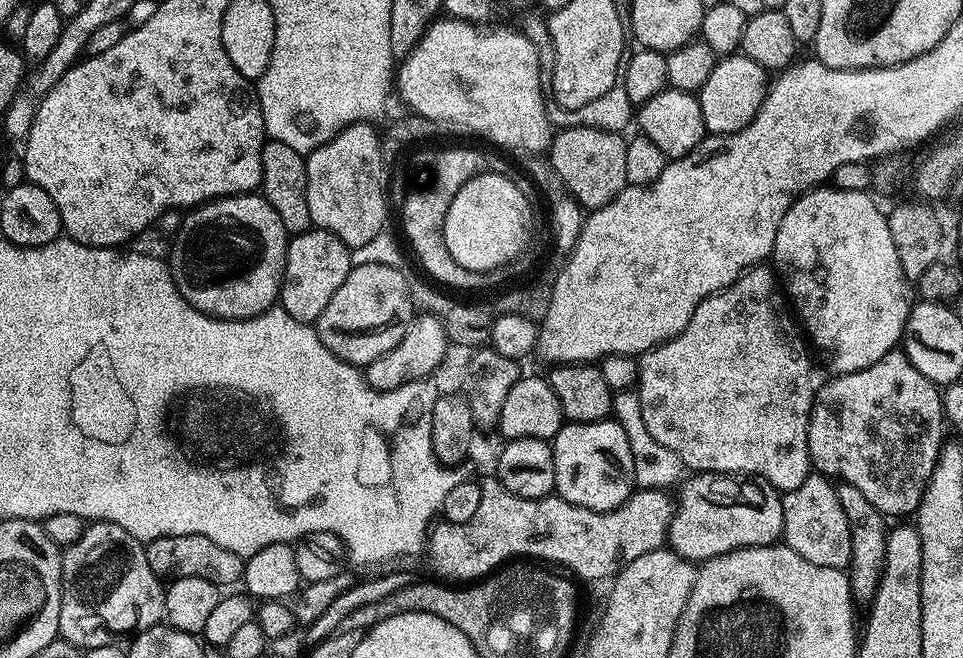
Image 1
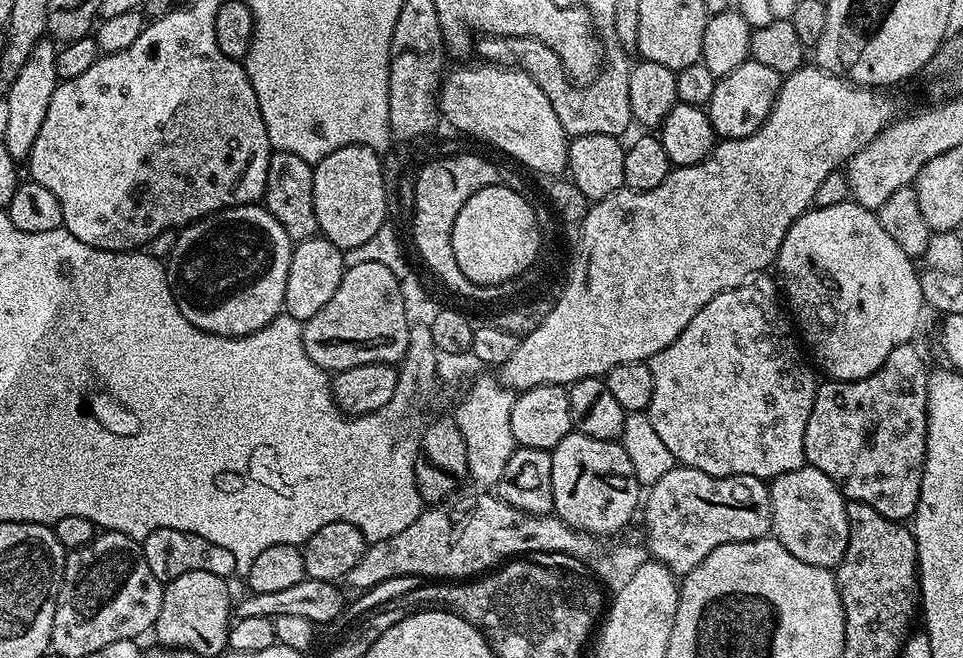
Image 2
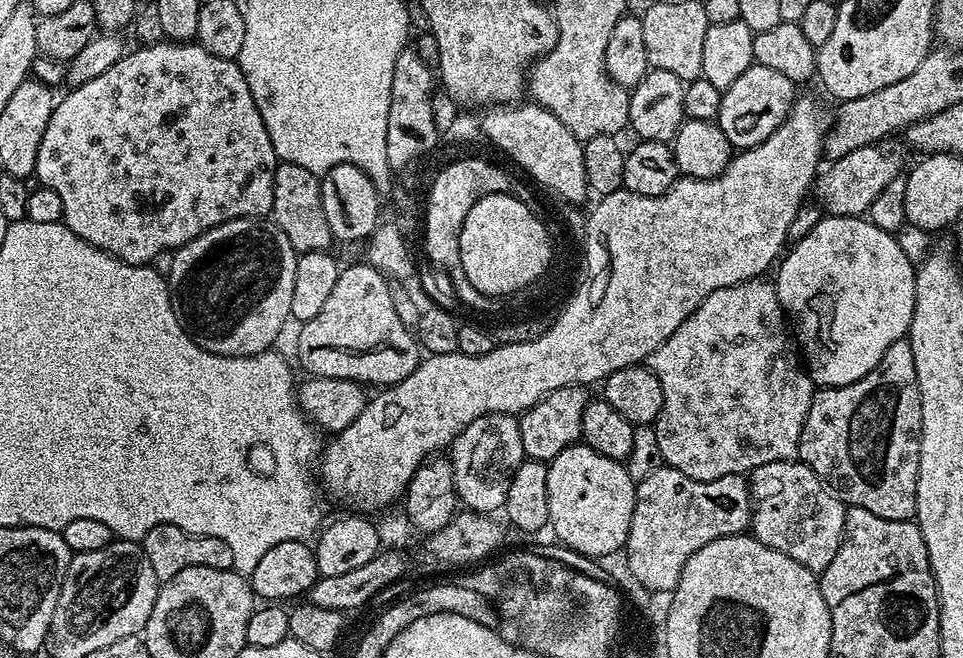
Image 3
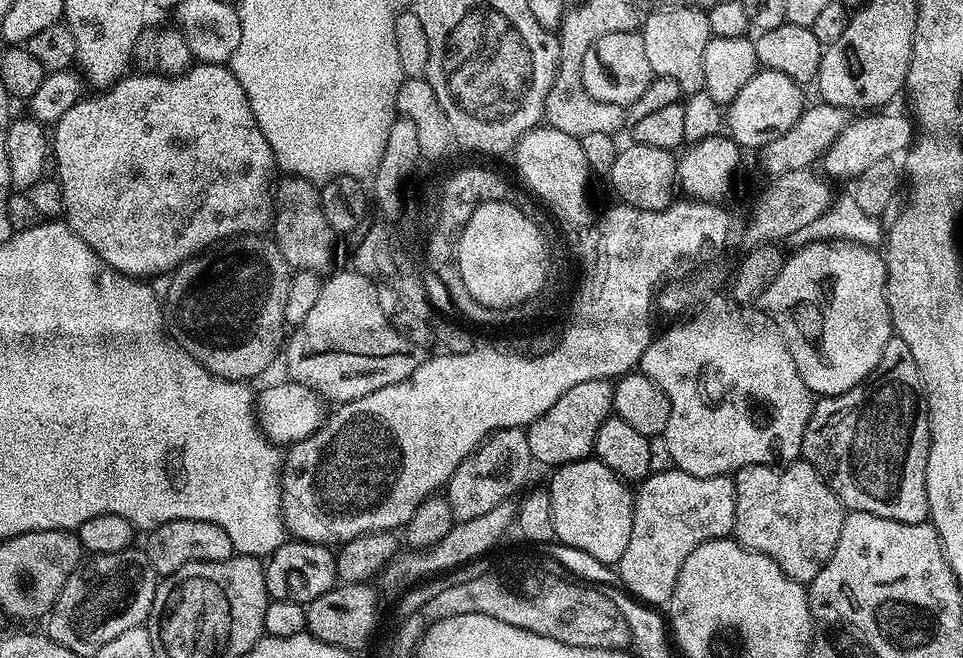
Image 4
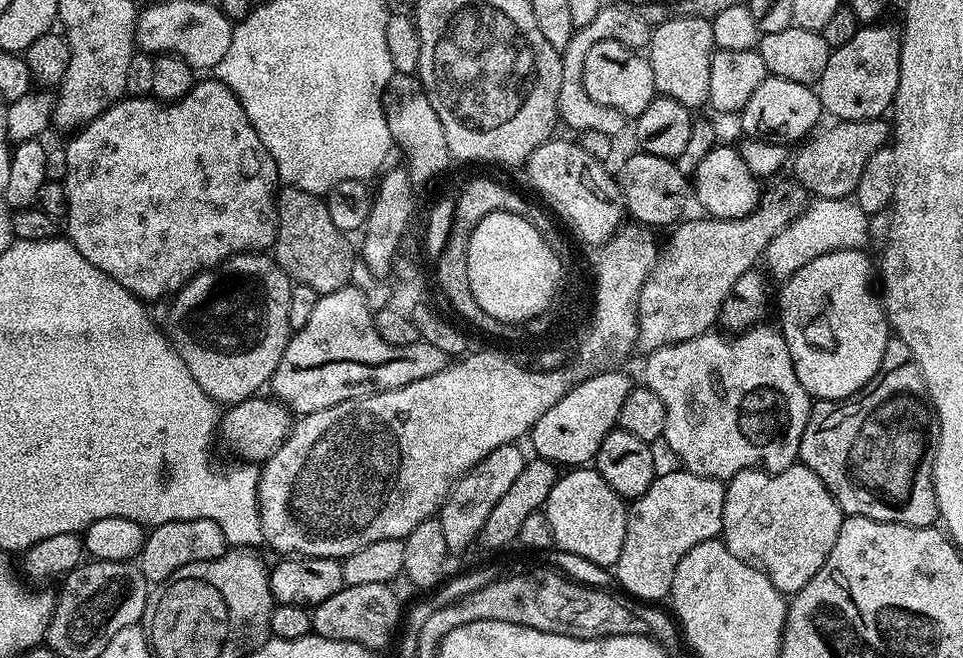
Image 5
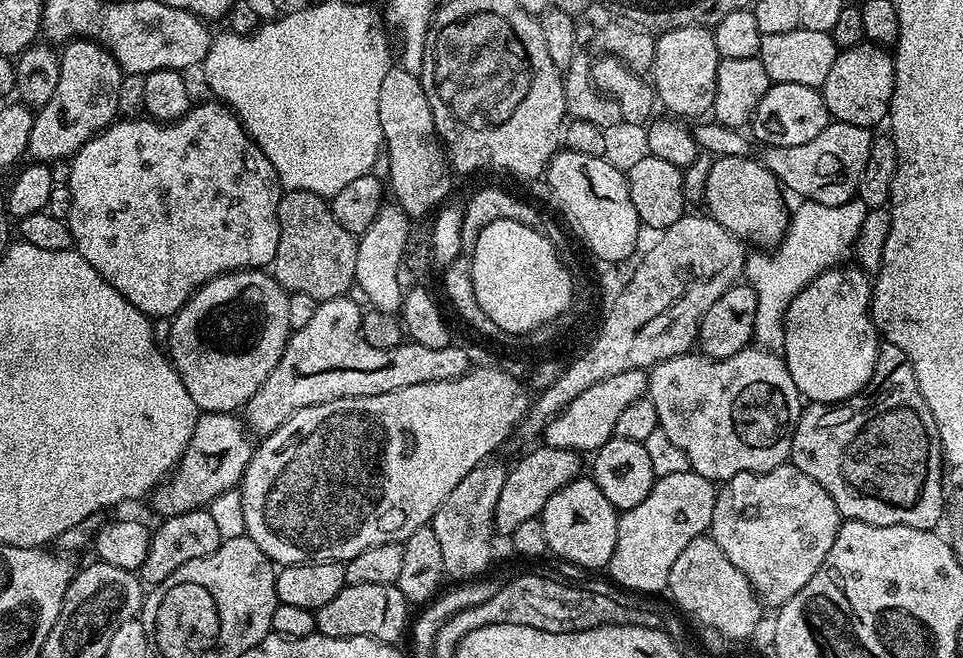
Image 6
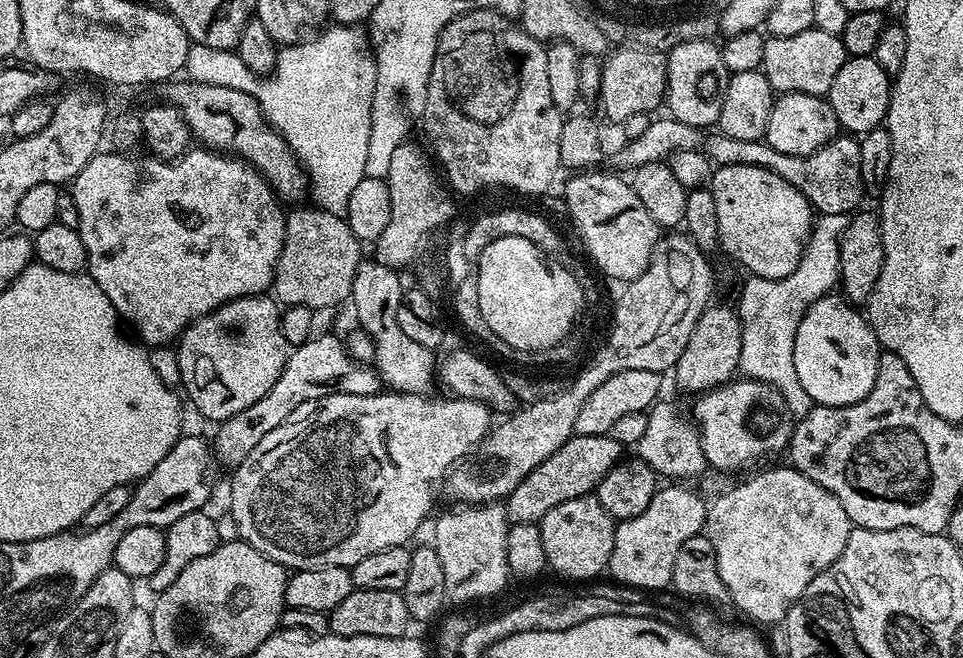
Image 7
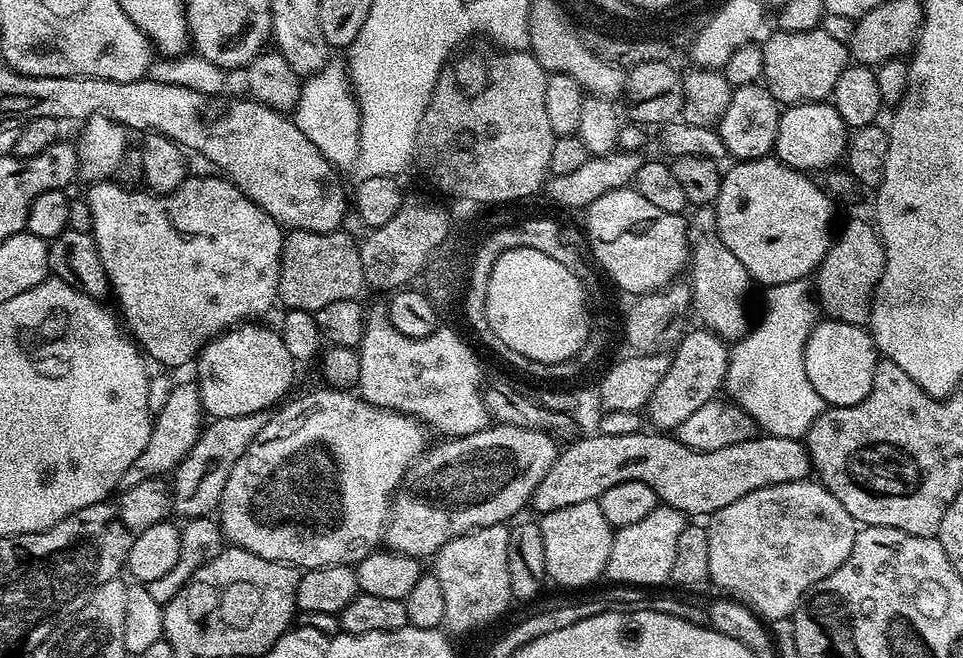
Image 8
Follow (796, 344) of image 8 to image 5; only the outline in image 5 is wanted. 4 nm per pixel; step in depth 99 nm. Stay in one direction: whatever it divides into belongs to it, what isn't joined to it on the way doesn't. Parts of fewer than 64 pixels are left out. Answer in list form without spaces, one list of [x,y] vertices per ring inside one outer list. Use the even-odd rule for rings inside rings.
[[[817,199],[808,211],[795,220],[770,242],[766,253],[767,269],[773,277],[787,278],[793,276],[806,262],[814,262],[822,254],[830,254],[843,248],[867,249],[872,235],[870,217],[856,204],[855,199],[843,200]]]

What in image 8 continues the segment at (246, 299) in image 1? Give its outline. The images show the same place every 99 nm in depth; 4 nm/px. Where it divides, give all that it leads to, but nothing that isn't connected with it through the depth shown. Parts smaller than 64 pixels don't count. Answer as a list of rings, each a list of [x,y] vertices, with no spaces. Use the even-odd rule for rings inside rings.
[[[264,322],[238,323],[221,332],[200,351],[194,364],[194,383],[200,389],[200,401],[209,417],[238,418],[268,412],[289,395],[287,392],[296,380],[298,361],[290,358],[286,342],[282,342],[277,329],[260,323]]]

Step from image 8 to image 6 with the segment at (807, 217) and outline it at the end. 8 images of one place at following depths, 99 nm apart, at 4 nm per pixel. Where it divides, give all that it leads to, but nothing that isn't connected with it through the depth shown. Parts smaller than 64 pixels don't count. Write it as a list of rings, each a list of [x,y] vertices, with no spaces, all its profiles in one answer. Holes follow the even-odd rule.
[[[751,155],[715,157],[710,166],[710,178],[706,178],[704,204],[707,215],[719,222],[727,232],[734,234],[738,239],[755,246],[757,249],[771,250],[783,239],[784,232],[788,228],[790,212],[789,209],[784,209],[785,193],[782,191],[782,185],[776,179],[775,174],[759,159],[752,159]]]

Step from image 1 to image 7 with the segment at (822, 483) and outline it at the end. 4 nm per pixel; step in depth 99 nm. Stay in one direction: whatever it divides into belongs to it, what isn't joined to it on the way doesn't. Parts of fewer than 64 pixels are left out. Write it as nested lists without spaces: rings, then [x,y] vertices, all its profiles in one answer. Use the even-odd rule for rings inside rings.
[[[791,466],[768,468],[734,485],[713,504],[711,501],[704,514],[704,532],[716,555],[718,574],[724,583],[727,599],[732,599],[749,616],[747,619],[757,625],[779,625],[784,620],[788,609],[806,586],[810,586],[810,582],[814,582],[814,578],[833,564],[838,554],[842,554],[853,527],[846,510],[842,510],[842,502],[838,502],[834,494],[822,490],[818,482],[810,482],[806,474]]]

